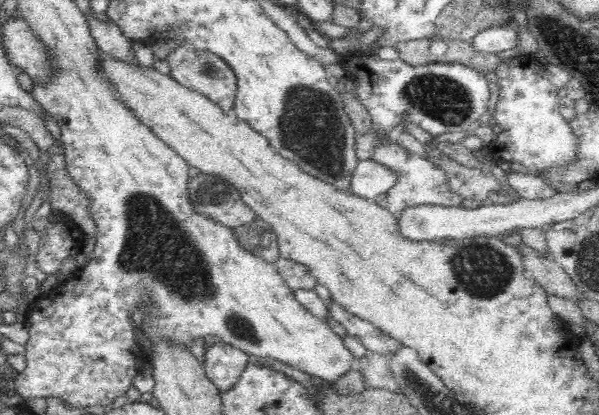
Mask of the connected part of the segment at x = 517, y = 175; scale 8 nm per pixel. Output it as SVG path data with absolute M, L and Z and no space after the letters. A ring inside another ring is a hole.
M507 172L506 181L508 186L518 192L522 199L546 200L546 198L554 198L559 193L544 178L534 173Z

